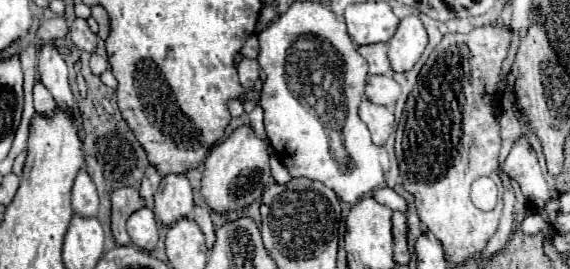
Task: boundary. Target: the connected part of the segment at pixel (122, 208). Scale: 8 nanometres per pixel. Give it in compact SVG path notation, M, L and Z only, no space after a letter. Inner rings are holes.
M119 188L111 194L111 232L113 232L117 246L131 244L131 238L125 230L125 222L135 210L143 206L145 202L141 200L135 188Z

